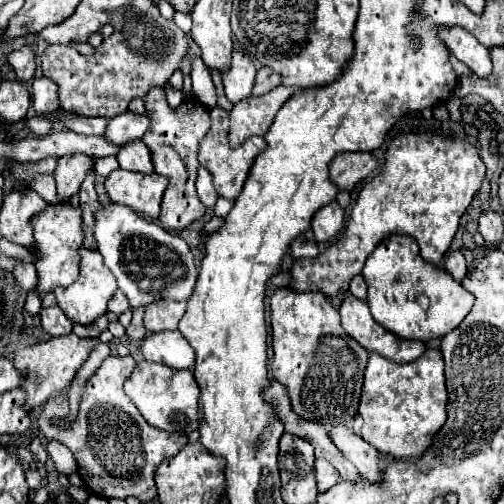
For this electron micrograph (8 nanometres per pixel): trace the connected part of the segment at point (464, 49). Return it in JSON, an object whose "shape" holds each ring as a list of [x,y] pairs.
{"shape":[[[440,27],[438,37],[450,49],[450,53],[464,65],[468,65],[468,69],[474,71],[478,77],[490,75],[490,51],[470,31],[462,27]]]}

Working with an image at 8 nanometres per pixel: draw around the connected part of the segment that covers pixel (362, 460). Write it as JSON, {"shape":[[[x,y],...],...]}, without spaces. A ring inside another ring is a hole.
{"shape":[[[336,425],[330,433],[330,439],[334,445],[342,451],[342,455],[356,465],[356,469],[370,481],[380,481],[380,453],[376,447],[372,447],[368,441],[364,441],[360,435],[356,435],[350,427]]]}

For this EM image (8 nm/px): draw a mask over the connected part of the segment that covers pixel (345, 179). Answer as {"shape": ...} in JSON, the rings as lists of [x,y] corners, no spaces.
{"shape":[[[340,153],[330,163],[330,181],[342,191],[352,191],[374,169],[376,159],[372,153]]]}

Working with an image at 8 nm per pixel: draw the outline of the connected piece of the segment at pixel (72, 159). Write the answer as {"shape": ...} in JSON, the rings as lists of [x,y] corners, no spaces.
{"shape":[[[74,153],[74,155],[66,155],[60,157],[56,163],[56,195],[58,195],[58,205],[68,203],[72,195],[78,193],[82,179],[86,177],[86,173],[94,167],[94,159],[86,157],[82,153]]]}

